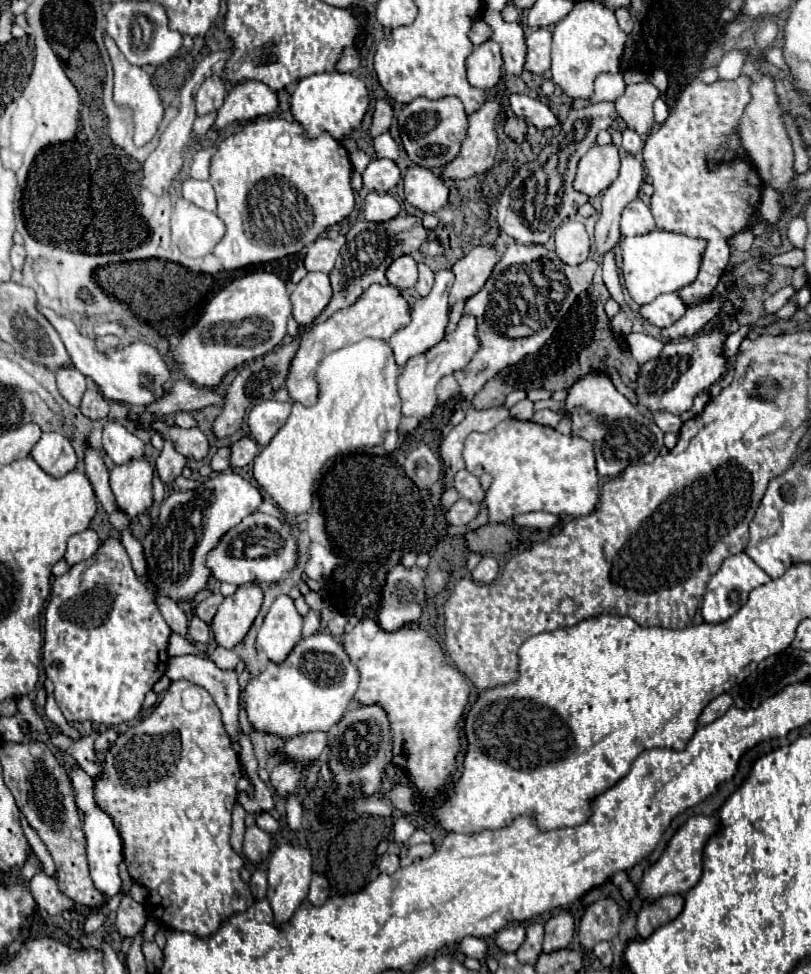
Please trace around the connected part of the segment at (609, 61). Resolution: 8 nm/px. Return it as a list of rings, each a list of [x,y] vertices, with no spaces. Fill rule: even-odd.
[[[576,1],[574,9],[556,23],[554,41],[552,41],[552,81],[572,99],[592,99],[594,97],[594,81],[600,73],[618,73],[620,57],[624,51],[626,33],[620,29],[614,11],[598,5],[594,1]]]

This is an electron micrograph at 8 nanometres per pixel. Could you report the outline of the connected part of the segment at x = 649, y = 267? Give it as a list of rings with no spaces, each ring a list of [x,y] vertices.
[[[654,229],[640,237],[622,239],[622,277],[634,303],[652,303],[662,293],[674,293],[696,281],[700,271],[700,259],[704,257],[704,239],[692,239],[674,231]]]

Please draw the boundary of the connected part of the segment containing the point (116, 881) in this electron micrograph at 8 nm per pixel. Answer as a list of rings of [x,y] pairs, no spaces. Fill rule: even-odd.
[[[74,767],[70,773],[72,779],[72,787],[76,791],[76,805],[78,809],[84,811],[84,833],[86,833],[86,851],[88,851],[88,863],[90,863],[90,877],[94,881],[94,887],[106,895],[106,897],[114,897],[122,891],[122,879],[120,879],[120,863],[122,863],[122,841],[120,835],[112,823],[112,819],[98,809],[98,805],[94,803],[92,797],[92,779],[80,769]]]

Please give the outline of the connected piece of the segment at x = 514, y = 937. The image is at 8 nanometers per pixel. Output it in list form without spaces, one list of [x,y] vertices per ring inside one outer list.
[[[510,925],[496,933],[496,945],[506,953],[514,953],[522,945],[524,937],[526,937],[524,925]]]

